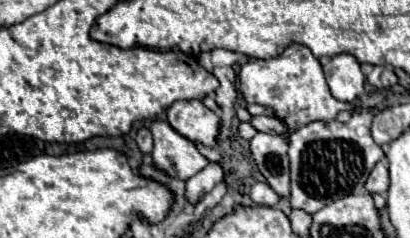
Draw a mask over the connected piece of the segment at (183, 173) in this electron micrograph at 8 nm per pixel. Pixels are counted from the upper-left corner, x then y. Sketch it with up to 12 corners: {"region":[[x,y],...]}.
{"region":[[153,121],[153,165],[187,181],[209,165],[191,141]]}

